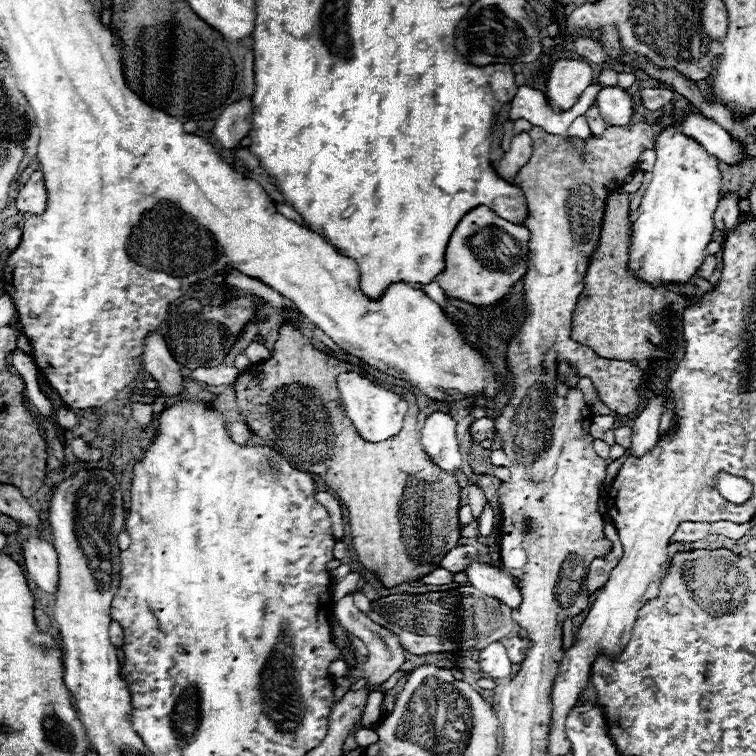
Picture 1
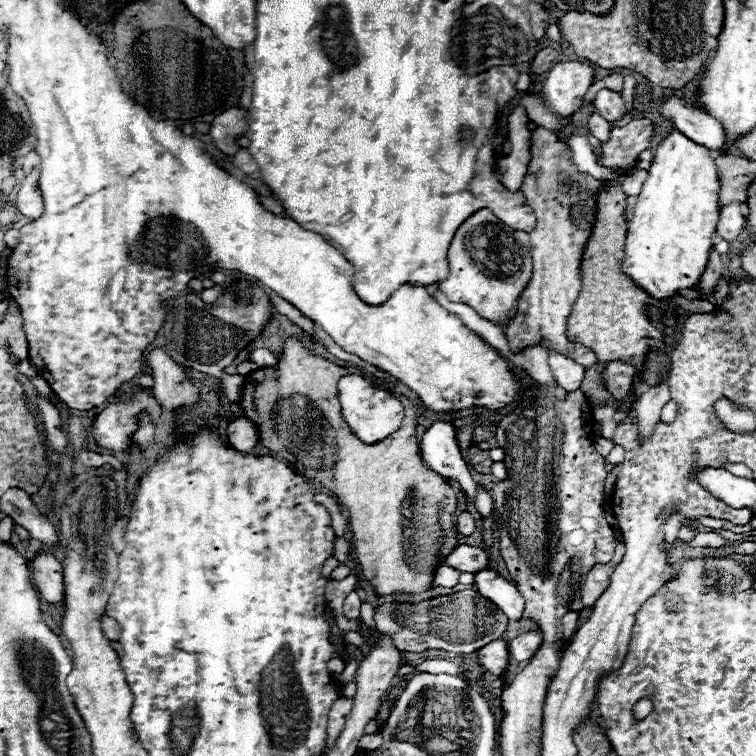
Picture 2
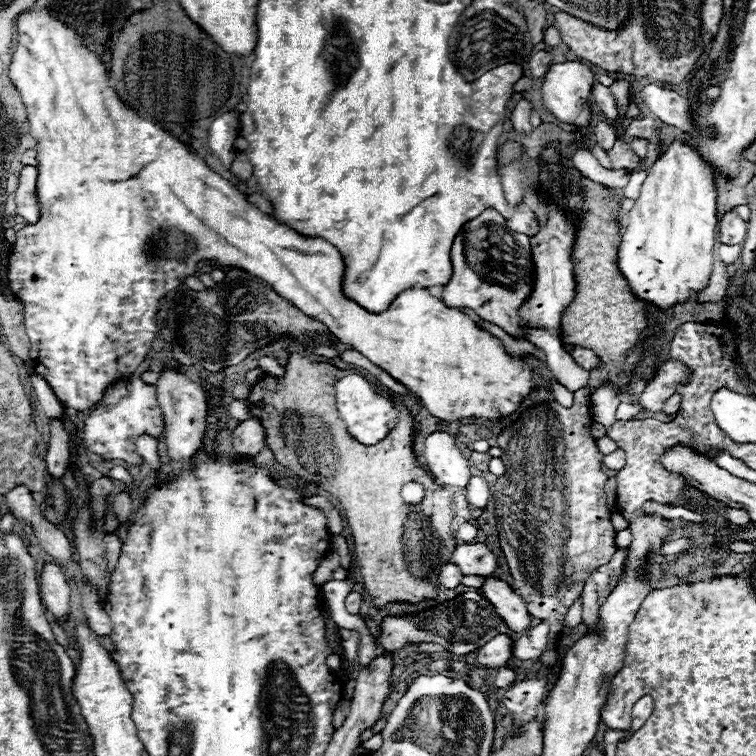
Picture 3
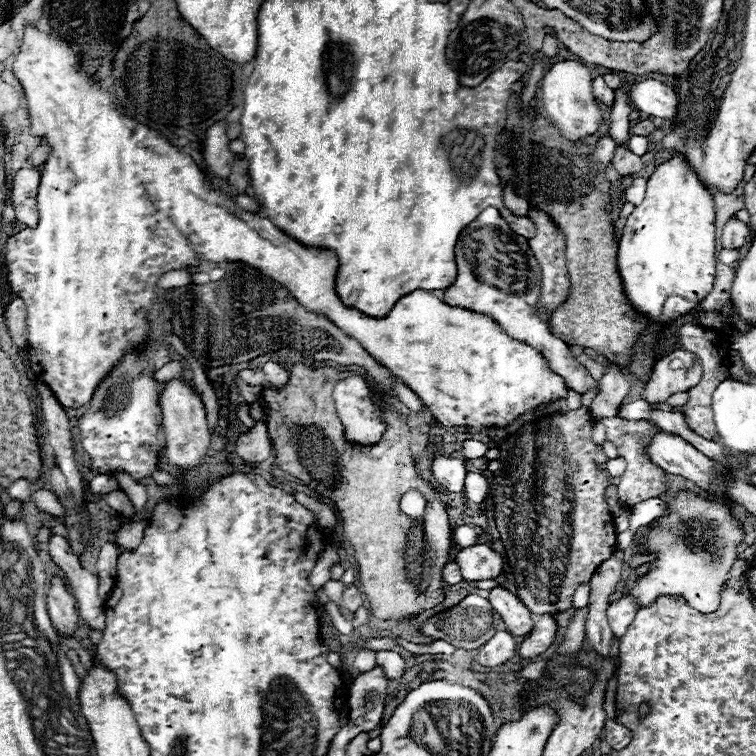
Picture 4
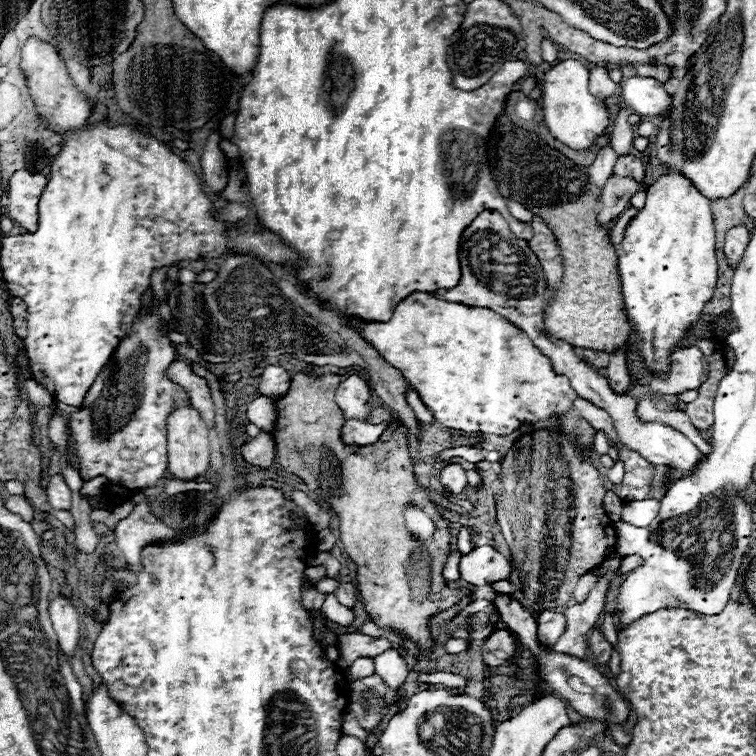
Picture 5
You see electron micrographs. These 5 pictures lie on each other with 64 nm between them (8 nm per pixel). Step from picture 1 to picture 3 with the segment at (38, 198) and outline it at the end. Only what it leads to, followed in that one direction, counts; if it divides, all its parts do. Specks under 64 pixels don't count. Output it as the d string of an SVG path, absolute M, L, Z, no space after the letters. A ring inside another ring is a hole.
M24 166L18 176L18 188L16 188L16 212L28 222L36 224L40 218L40 206L36 196L36 180L38 180L38 168Z

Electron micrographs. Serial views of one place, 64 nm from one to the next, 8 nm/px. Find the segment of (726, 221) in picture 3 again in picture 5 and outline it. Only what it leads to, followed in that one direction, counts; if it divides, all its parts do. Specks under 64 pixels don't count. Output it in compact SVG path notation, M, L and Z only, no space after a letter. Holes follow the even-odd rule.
M736 226L728 232L726 236L726 244L724 244L724 254L726 254L726 262L736 268L740 264L740 260L744 258L744 252L750 244L752 234L744 228L744 226Z

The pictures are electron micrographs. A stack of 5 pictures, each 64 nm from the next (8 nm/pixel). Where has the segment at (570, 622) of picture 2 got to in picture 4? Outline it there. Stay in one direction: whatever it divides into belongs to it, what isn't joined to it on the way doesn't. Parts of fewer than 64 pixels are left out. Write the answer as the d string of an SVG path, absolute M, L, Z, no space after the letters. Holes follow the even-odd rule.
M586 582L586 584L582 584L582 586L576 588L574 600L572 600L572 608L582 608L582 606L586 606L588 598L590 598L590 584Z

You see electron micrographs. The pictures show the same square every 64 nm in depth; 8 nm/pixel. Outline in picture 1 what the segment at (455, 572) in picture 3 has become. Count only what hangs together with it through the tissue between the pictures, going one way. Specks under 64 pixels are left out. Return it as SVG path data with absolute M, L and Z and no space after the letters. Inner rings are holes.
M436 568L436 570L432 570L428 576L424 576L422 582L426 582L426 584L434 584L434 586L452 584L452 582L454 582L454 572L446 570L446 568Z

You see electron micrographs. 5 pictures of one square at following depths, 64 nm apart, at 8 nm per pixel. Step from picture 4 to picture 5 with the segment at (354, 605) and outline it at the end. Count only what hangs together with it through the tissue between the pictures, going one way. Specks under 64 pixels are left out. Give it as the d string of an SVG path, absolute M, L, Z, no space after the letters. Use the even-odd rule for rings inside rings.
M338 582L338 588L334 590L334 596L344 604L344 606L352 606L354 598L356 598L358 590L352 582Z

